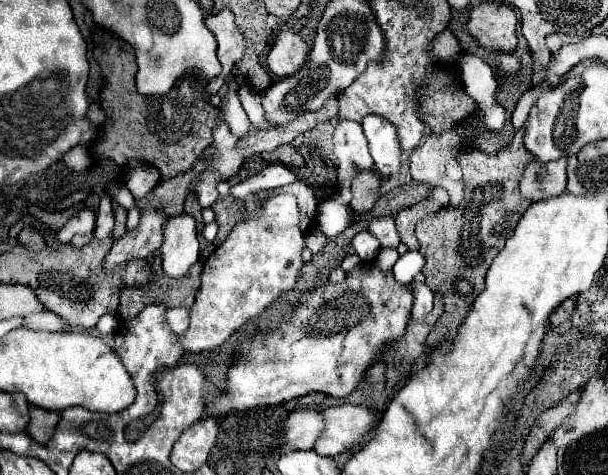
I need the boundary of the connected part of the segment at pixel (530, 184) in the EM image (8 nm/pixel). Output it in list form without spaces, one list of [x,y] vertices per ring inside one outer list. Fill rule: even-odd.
[[[565,157],[549,163],[533,159],[525,167],[519,183],[521,195],[529,201],[541,201],[565,193],[565,183],[567,183],[565,167],[567,167]]]

